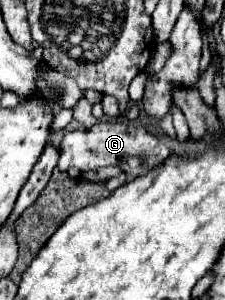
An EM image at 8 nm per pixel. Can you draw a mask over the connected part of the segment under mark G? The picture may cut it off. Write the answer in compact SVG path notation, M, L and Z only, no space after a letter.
M101 122L89 130L65 132L65 138L59 146L57 168L65 172L69 168L77 168L79 172L89 172L105 166L121 166L125 172L129 172L129 178L135 178L135 176L147 174L151 168L161 164L169 154L173 152L145 128L135 128L131 124L127 126L127 124Z

